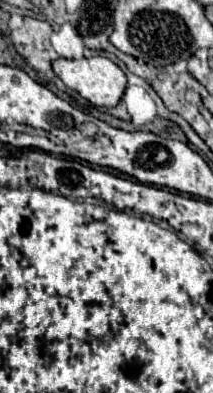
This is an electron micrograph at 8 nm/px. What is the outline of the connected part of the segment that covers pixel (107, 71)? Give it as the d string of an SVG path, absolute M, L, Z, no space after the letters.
M89 57L89 59L55 59L51 61L55 75L73 91L77 91L83 99L87 99L95 107L115 107L125 91L127 79L125 73L107 57Z

